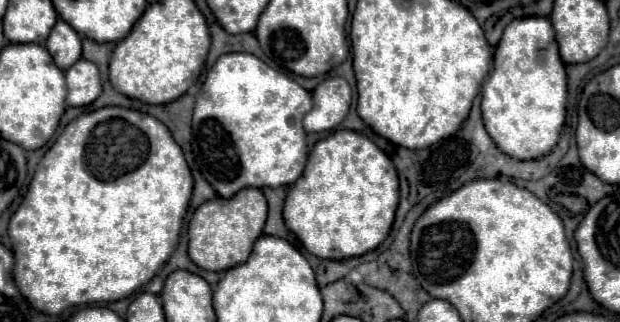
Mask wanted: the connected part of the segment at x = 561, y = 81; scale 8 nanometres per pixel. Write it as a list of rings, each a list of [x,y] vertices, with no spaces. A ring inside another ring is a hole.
[[[519,18],[505,28],[481,96],[485,130],[501,152],[517,160],[535,160],[553,150],[567,114],[567,76],[549,18]]]

